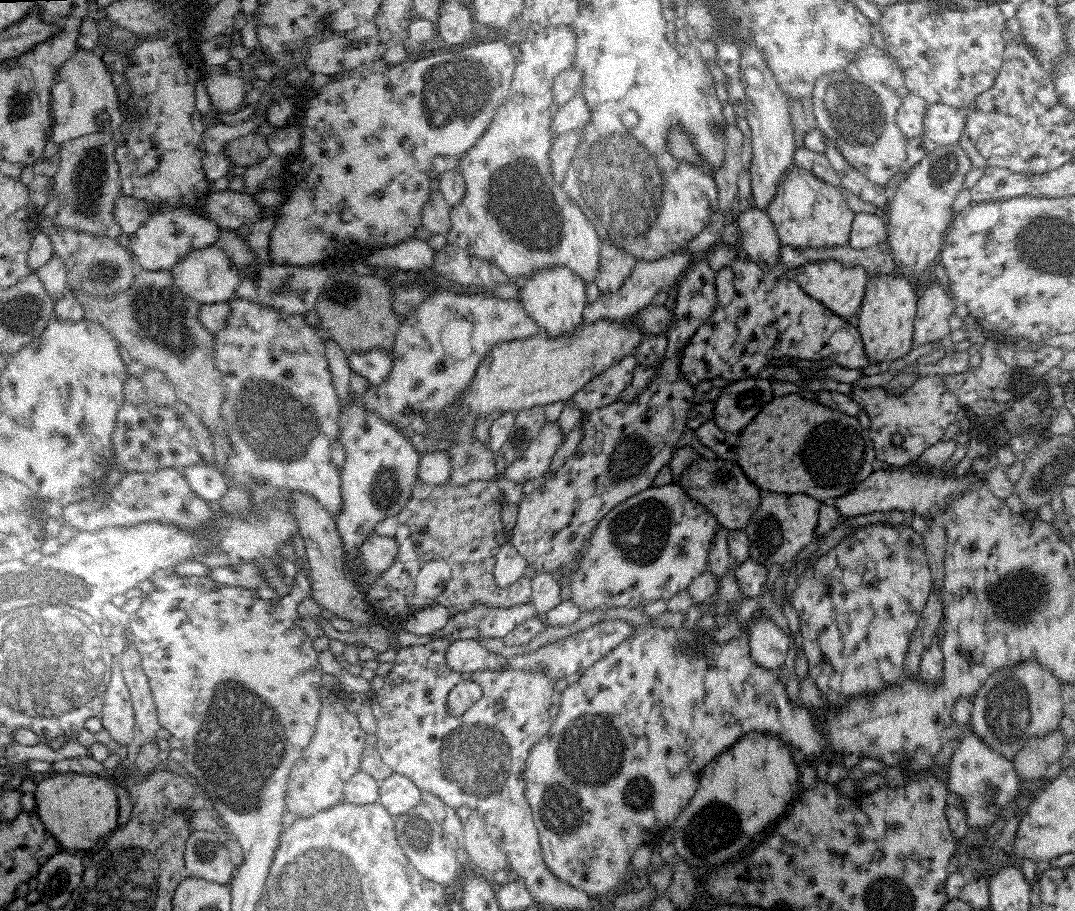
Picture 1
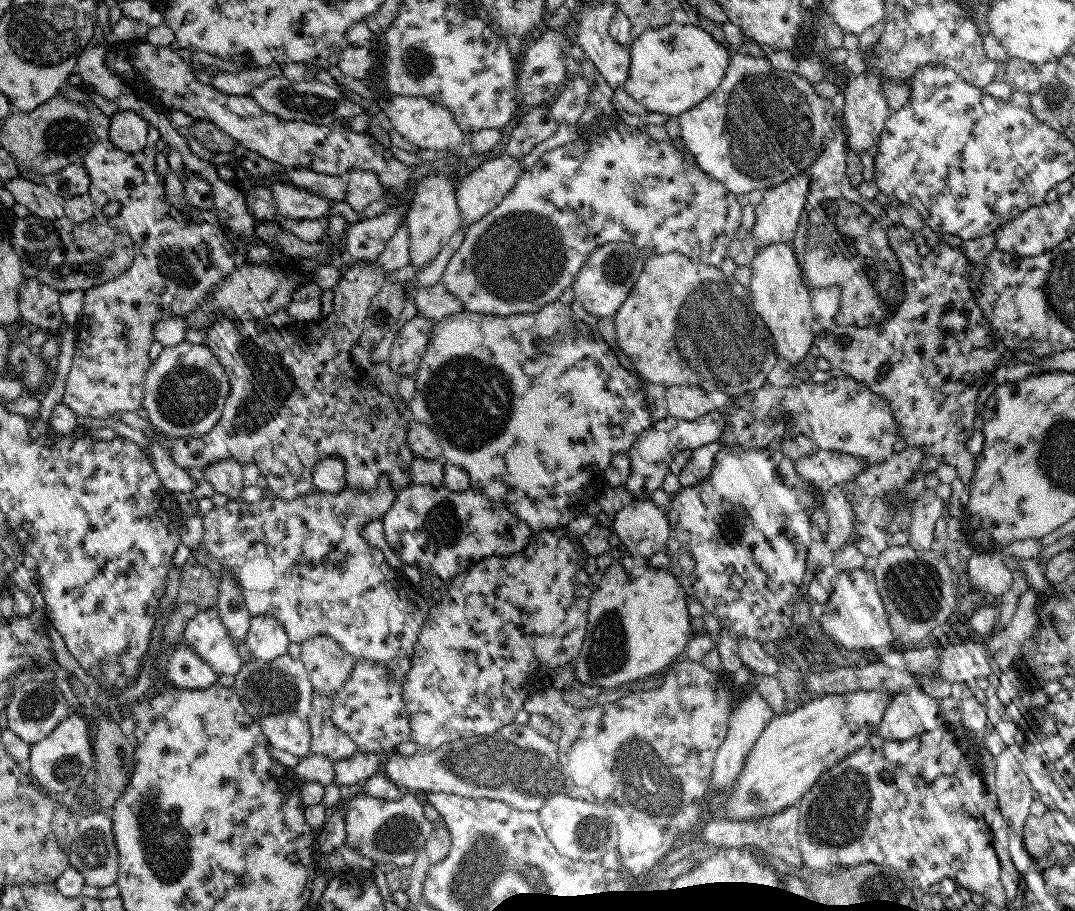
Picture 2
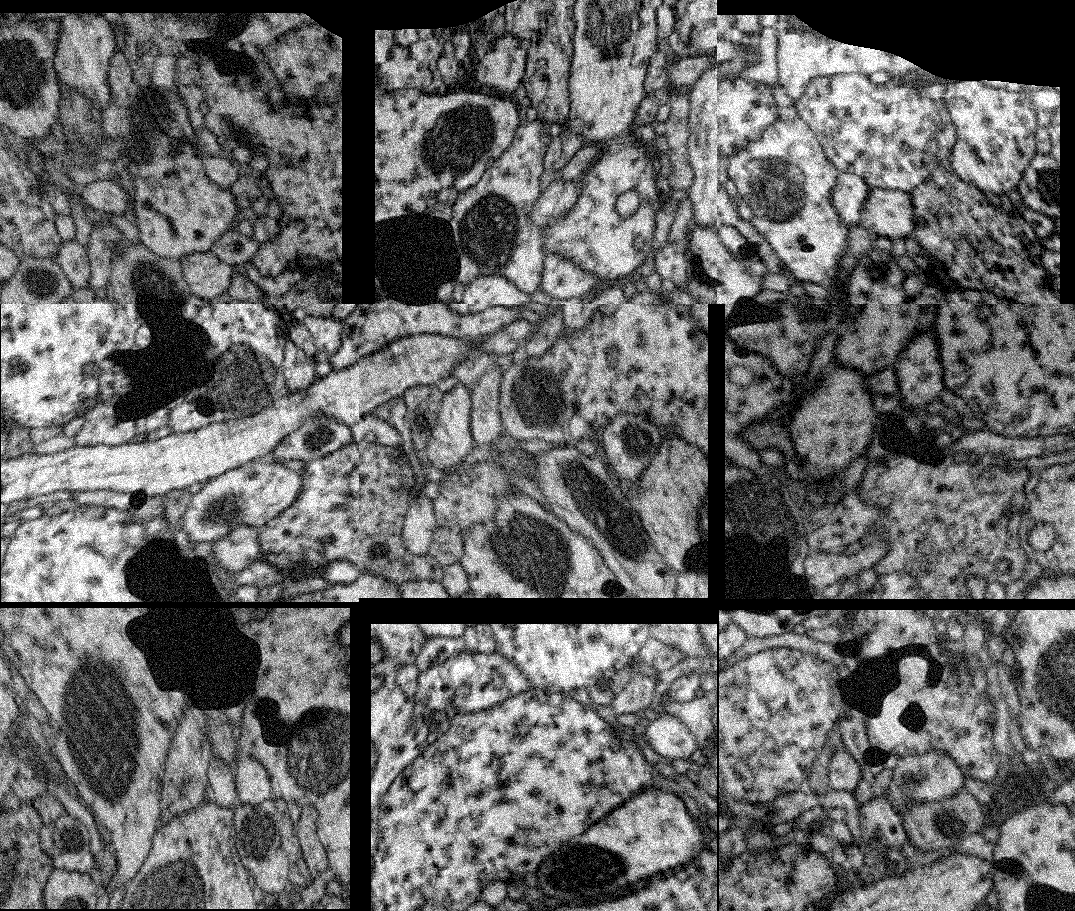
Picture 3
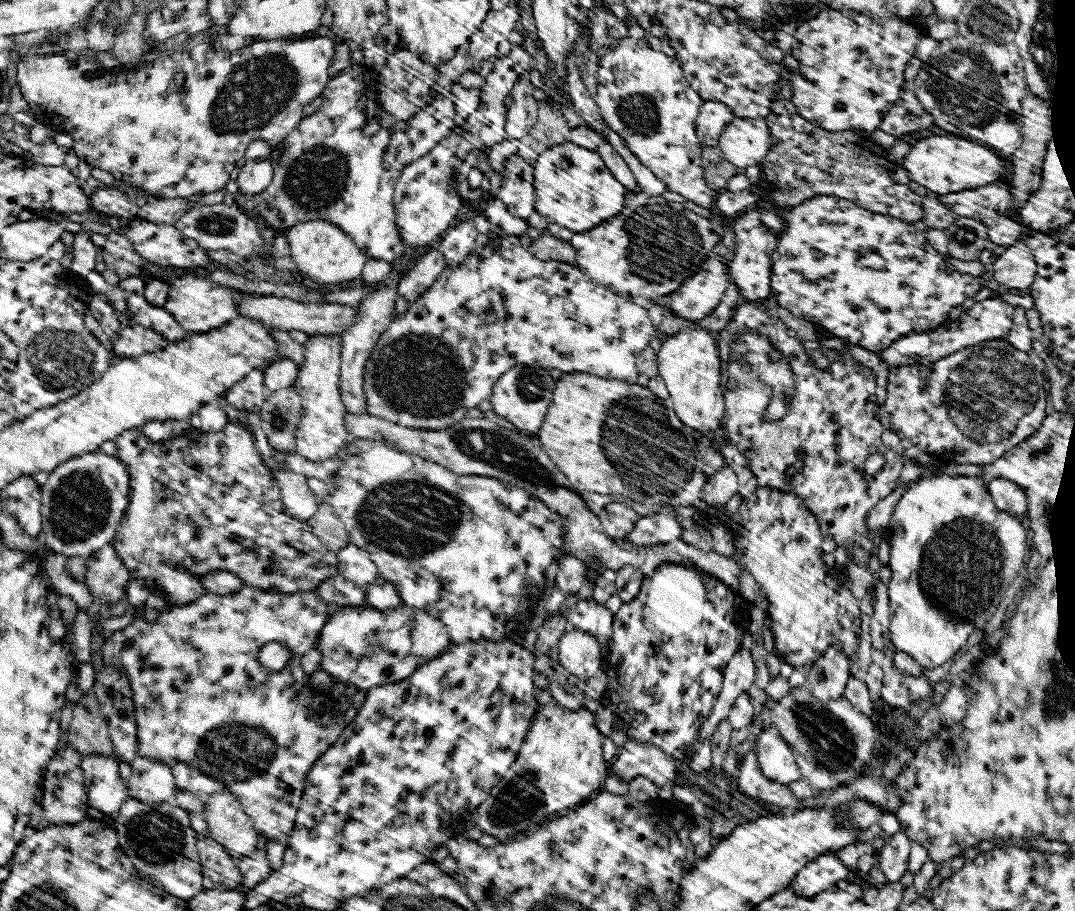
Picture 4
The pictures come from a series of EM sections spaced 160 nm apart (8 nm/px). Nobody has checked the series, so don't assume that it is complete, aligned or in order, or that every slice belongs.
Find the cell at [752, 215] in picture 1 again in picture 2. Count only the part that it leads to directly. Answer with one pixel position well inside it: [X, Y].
[612, 60]

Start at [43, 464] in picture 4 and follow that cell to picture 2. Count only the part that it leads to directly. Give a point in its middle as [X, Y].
[251, 292]

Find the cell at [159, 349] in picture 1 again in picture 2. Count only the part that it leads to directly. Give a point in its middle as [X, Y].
[60, 133]

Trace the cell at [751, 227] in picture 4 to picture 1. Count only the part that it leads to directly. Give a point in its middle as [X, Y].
[934, 308]

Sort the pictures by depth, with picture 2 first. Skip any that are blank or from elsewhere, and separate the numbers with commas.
2, 4, 3, 1

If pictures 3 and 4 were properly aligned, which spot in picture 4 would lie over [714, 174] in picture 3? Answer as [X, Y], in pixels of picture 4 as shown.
[560, 114]

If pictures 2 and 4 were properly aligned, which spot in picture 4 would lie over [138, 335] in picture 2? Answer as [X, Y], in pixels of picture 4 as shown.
[27, 438]

